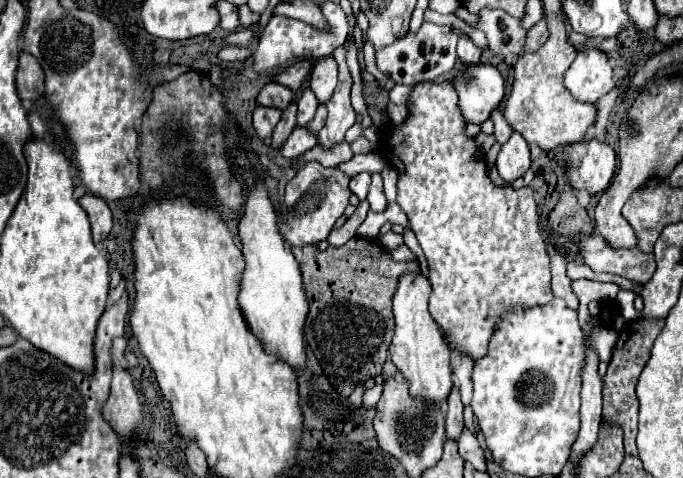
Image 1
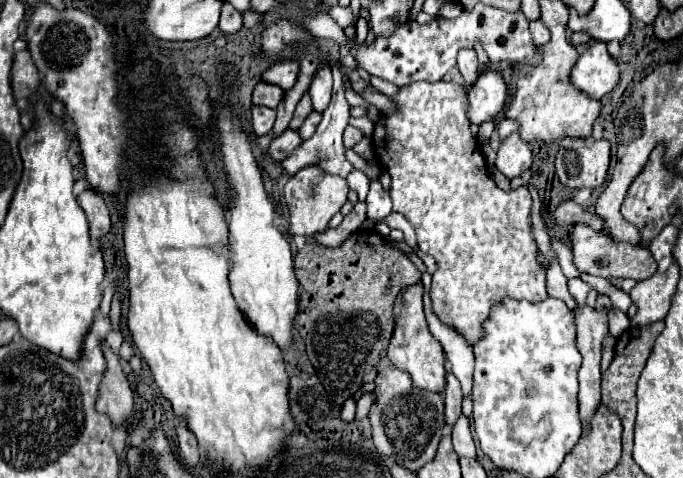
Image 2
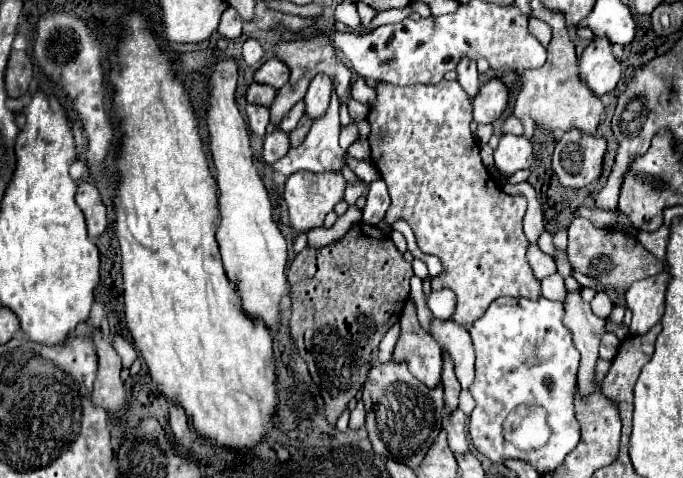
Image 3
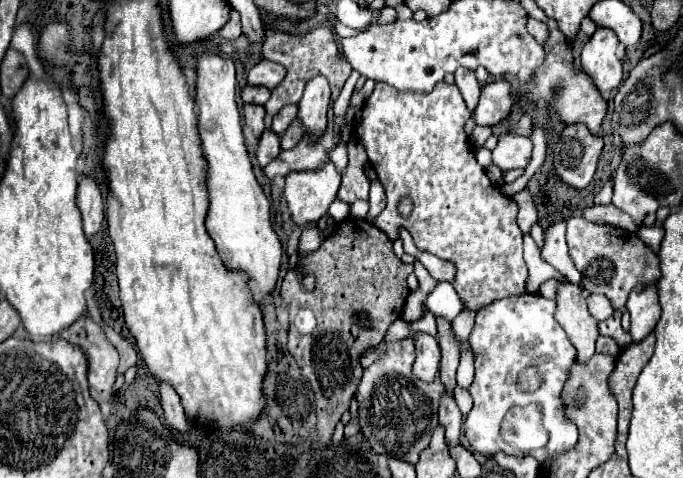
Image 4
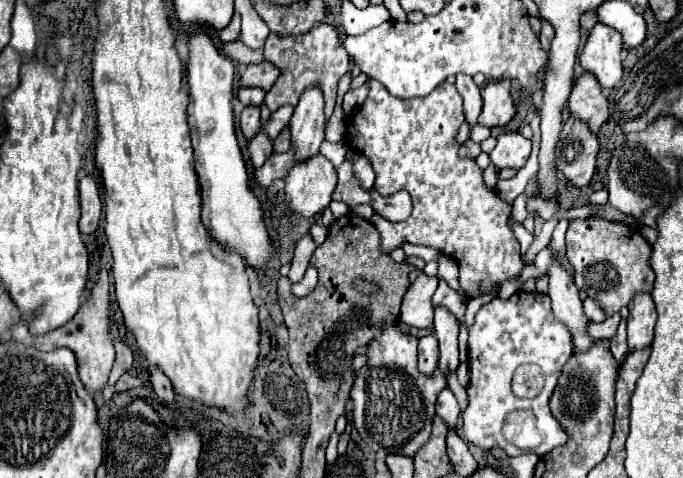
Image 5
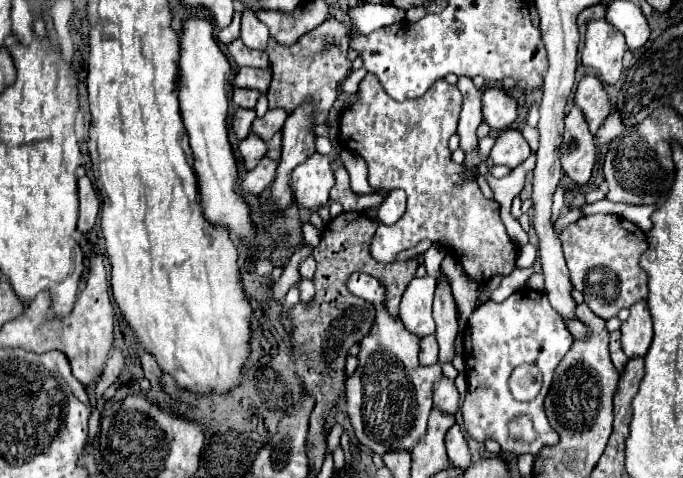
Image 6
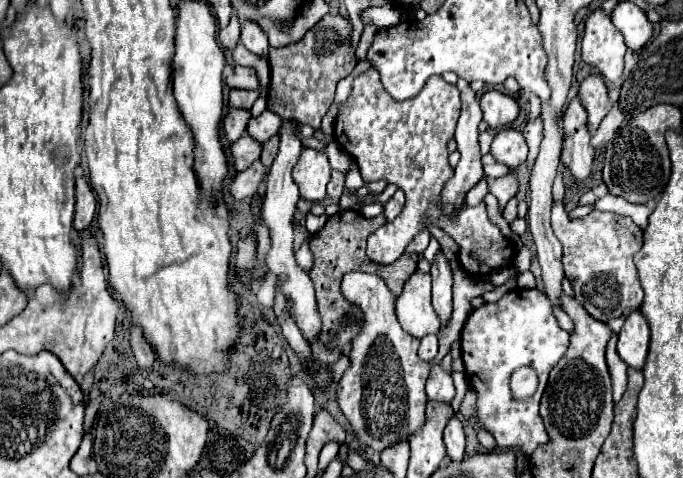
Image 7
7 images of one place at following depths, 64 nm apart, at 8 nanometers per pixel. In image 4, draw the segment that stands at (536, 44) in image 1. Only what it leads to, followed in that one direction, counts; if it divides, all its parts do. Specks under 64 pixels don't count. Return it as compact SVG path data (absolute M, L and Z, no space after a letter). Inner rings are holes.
M528 18L528 32L532 32L532 36L534 36L540 44L544 44L544 40L546 40L546 36L548 36L546 26L544 26L542 22L534 20L534 18Z

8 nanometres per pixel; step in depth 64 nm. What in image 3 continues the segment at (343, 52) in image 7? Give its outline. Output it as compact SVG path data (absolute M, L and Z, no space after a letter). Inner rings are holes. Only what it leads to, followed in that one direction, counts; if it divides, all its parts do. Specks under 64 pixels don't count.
M324 32L318 34L318 36L312 36L312 38L304 38L304 40L278 42L278 44L274 46L272 54L274 54L274 58L282 60L282 62L288 64L288 68L290 68L290 80L288 80L288 84L284 84L284 88L276 90L276 100L274 100L272 106L270 106L270 118L272 118L272 124L278 124L280 118L282 118L296 102L300 102L300 100L304 98L306 88L308 88L310 80L312 80L316 74L328 74L328 76L332 78L332 82L334 82L336 94L338 94L340 98L346 94L352 72L350 72L350 68L348 68L342 60L336 58L336 48L332 46L330 38L324 36Z

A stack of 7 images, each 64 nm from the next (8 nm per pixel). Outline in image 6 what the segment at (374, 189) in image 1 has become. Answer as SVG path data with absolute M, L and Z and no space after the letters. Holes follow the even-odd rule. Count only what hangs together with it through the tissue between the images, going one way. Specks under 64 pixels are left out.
M395 189L389 193L388 198L382 202L382 206L378 208L378 218L384 224L394 224L402 218L404 210L406 210L407 197L404 190Z

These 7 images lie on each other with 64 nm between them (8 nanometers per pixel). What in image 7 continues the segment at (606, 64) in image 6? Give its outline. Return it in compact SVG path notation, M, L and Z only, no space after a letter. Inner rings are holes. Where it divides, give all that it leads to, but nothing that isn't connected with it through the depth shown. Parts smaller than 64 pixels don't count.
M596 8L588 20L582 38L582 60L596 66L608 82L616 82L624 70L626 44L616 26L602 8Z

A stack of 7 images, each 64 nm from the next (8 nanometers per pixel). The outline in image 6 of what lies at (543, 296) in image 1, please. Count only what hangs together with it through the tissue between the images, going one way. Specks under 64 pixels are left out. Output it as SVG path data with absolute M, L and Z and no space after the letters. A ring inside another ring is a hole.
M368 72L364 76L364 80L360 82L356 94L358 94L358 102L348 106L340 114L338 142L346 150L350 150L366 160L370 186L374 186L378 190L402 188L408 196L408 206L406 206L404 216L392 226L386 226L386 224L378 226L376 236L372 238L372 244L370 244L372 258L376 258L378 262L384 262L384 264L394 262L398 252L412 248L412 244L418 244L420 240L428 238L432 242L452 246L454 256L460 260L466 276L478 284L486 284L496 274L508 276L516 268L514 262L516 262L518 248L506 234L506 228L498 214L498 204L494 200L484 198L476 180L466 180L464 166L454 164L450 158L452 152L448 150L448 138L456 132L456 126L458 126L460 108L462 108L460 90L456 86L448 84L444 78L440 78L440 80L436 80L436 84L432 84L432 88L424 96L414 98L414 100L396 102L388 96L388 92L384 92L380 80L376 80L376 76L372 76Z

